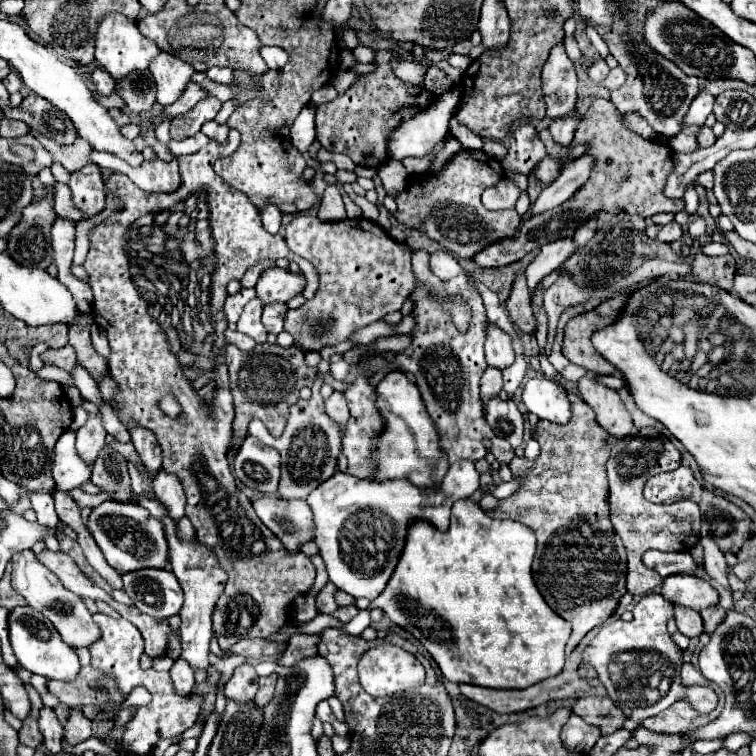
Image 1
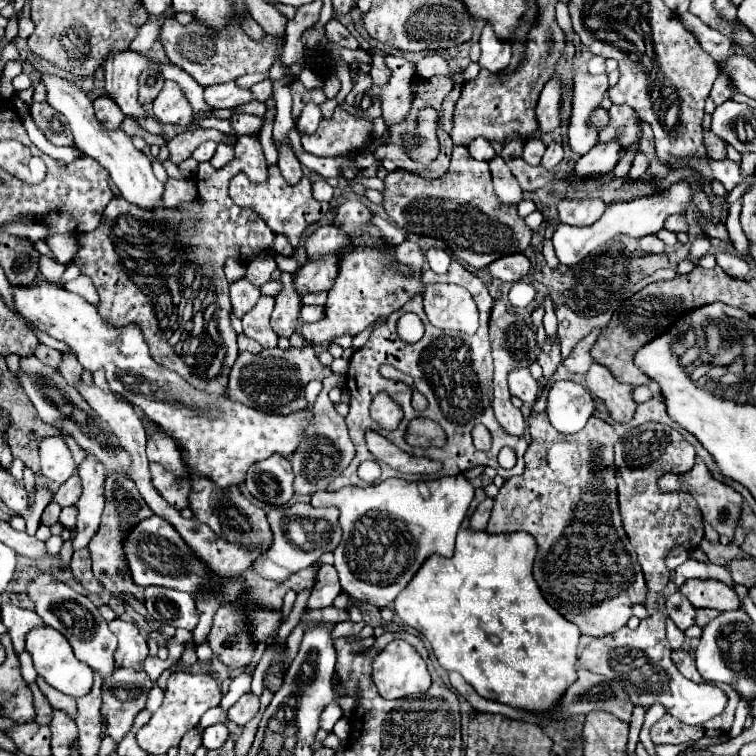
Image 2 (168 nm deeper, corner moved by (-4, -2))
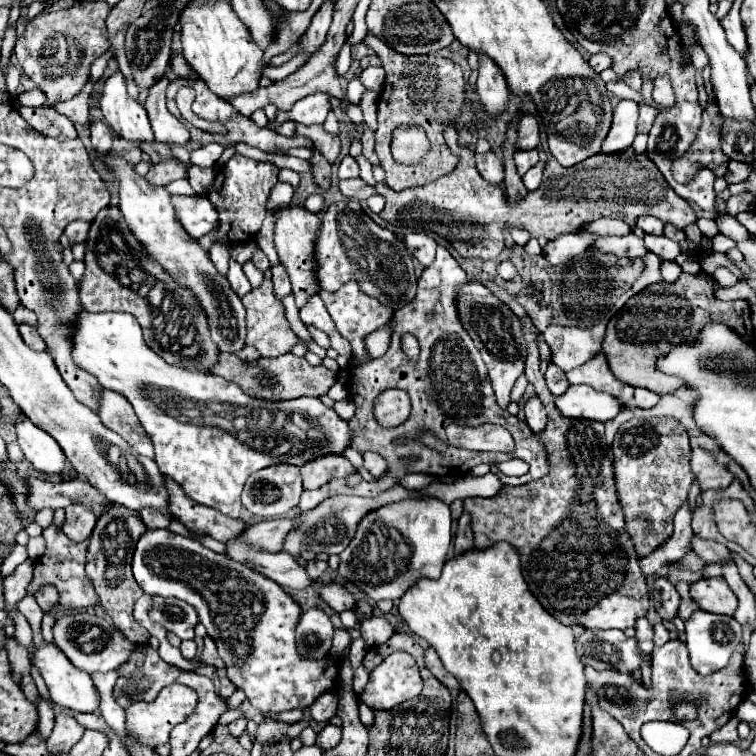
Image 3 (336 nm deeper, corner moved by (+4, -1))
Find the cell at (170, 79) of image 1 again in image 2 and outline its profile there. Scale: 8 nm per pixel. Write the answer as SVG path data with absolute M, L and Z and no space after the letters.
M165 82L161 94L153 100L153 116L161 124L175 124L183 128L189 128L193 124L193 110L179 90L177 82Z

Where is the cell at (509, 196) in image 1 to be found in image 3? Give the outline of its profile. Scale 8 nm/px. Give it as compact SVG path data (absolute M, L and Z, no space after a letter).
M483 153L477 155L477 171L481 173L481 177L491 183L491 185L501 185L503 183L503 163L495 153Z

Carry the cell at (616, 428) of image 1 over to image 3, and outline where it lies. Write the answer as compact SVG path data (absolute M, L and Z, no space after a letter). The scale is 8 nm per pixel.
M595 355L585 365L569 371L567 379L569 379L569 383L585 383L597 391L611 393L613 397L617 397L621 401L623 407L627 407L633 399L633 387L629 387L613 377L603 355Z

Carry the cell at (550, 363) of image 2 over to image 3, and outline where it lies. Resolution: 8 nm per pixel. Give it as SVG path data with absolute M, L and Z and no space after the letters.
M551 363L545 371L545 381L547 381L553 395L561 395L569 387L569 381L567 381L565 373L561 369L557 369L557 365L551 365Z

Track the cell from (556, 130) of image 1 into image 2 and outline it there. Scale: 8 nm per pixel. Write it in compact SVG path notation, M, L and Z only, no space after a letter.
M553 142L553 144L549 144L547 150L545 150L545 156L543 156L543 160L541 160L541 166L543 166L545 170L553 170L561 160L563 160L563 146L557 144L557 142Z

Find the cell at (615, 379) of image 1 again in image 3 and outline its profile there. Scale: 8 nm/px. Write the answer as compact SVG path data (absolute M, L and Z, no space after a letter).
M635 389L635 405L641 409L649 409L659 401L659 395L649 389Z

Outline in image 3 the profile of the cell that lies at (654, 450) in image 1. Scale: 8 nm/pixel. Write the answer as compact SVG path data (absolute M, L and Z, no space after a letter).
M671 417L631 419L623 423L613 441L613 469L617 497L625 513L625 529L643 559L673 535L673 517L685 503L693 473L689 469L689 437Z

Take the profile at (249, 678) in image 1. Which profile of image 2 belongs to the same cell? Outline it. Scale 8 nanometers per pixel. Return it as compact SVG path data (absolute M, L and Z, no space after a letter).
M243 694L231 708L229 708L229 720L237 726L245 726L251 718L255 718L259 710L259 698L255 694Z

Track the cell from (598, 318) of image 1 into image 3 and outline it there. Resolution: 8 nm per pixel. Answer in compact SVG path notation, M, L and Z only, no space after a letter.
M681 273L677 281L649 285L641 293L633 295L627 303L629 305L619 309L617 315L613 315L609 321L601 347L613 375L631 387L645 387L655 393L669 393L679 389L681 381L677 381L677 377L657 373L657 369L653 369L653 359L657 359L661 353L667 353L673 345L693 339L705 321L723 321L741 337L747 337L749 343L753 343L751 305L745 299L717 299L713 277L707 273Z

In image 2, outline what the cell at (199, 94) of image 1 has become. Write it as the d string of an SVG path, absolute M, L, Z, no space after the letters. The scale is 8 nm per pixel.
M225 82L205 88L205 100L213 108L237 108L255 100L251 90L239 88L235 82Z

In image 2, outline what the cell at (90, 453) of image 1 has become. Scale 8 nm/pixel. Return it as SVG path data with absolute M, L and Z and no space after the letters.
M87 456L79 466L79 476L83 480L83 494L77 500L77 528L73 538L73 550L81 550L89 544L93 534L99 530L103 502L105 502L105 470L101 462Z

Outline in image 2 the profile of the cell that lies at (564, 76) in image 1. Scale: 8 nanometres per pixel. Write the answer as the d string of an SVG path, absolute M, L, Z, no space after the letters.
M551 78L537 102L535 108L535 116L539 122L539 132L547 134L553 132L559 126L559 102L561 102L561 86L555 78Z

